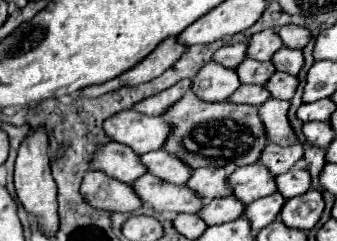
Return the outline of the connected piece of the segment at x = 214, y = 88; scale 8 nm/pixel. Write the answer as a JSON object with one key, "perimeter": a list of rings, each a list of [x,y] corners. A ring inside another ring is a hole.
{"perimeter":[[[208,62],[192,80],[192,92],[206,102],[228,100],[240,86],[242,84],[240,78],[236,78],[236,70],[224,68],[216,62]]]}

